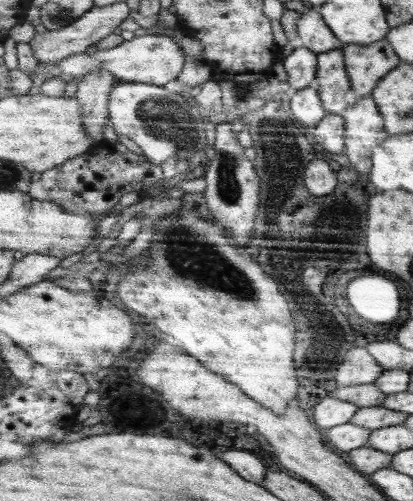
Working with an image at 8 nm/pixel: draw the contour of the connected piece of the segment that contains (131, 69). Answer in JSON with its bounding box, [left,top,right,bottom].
[56,34,184,87]

